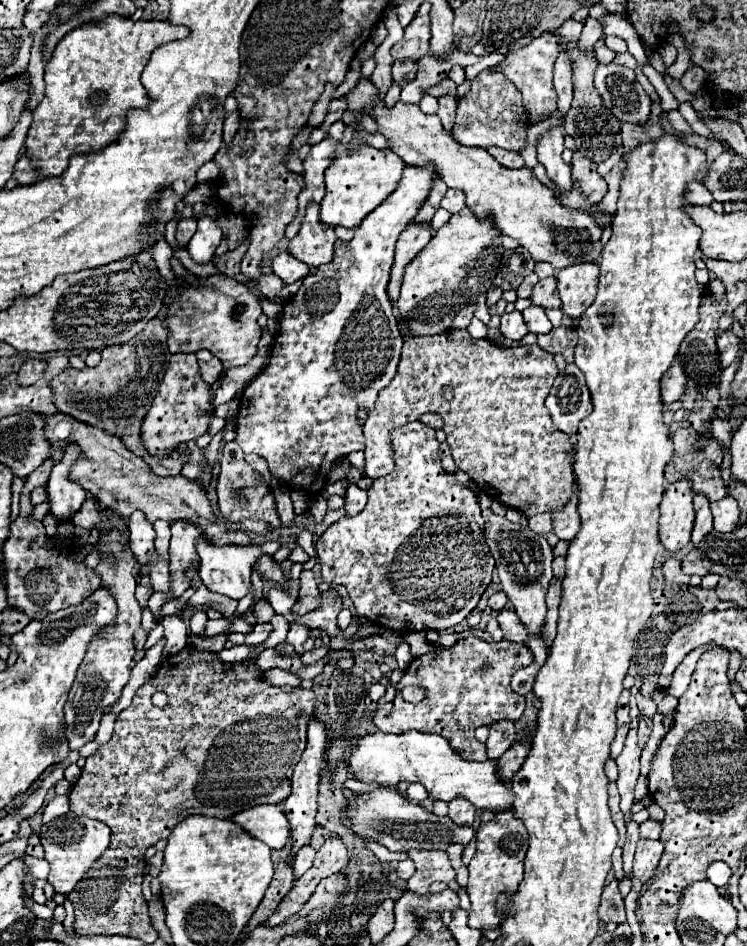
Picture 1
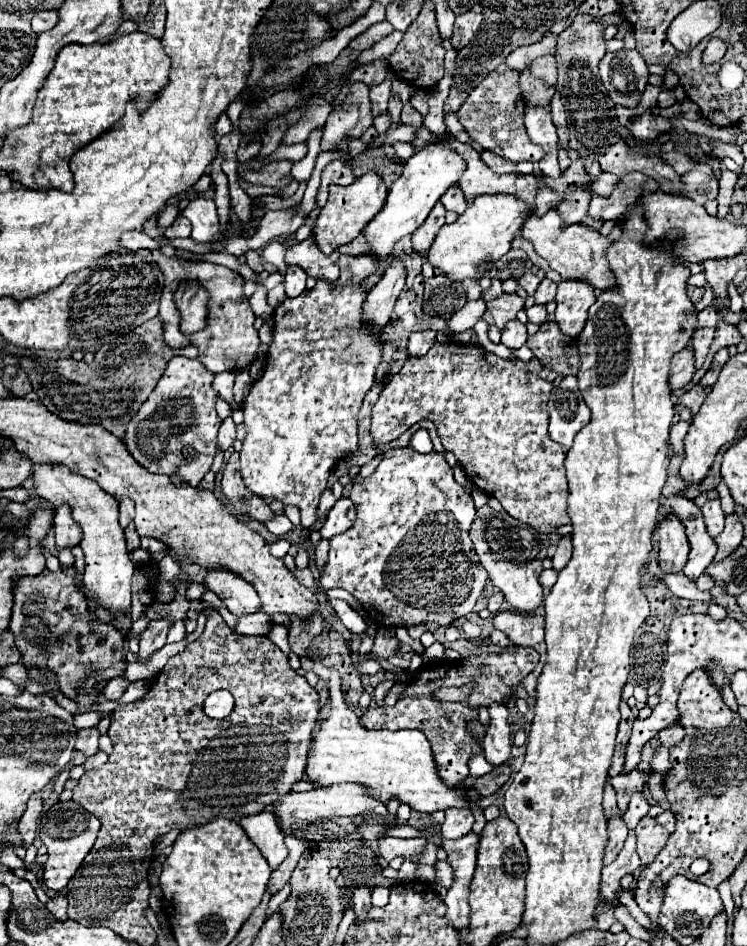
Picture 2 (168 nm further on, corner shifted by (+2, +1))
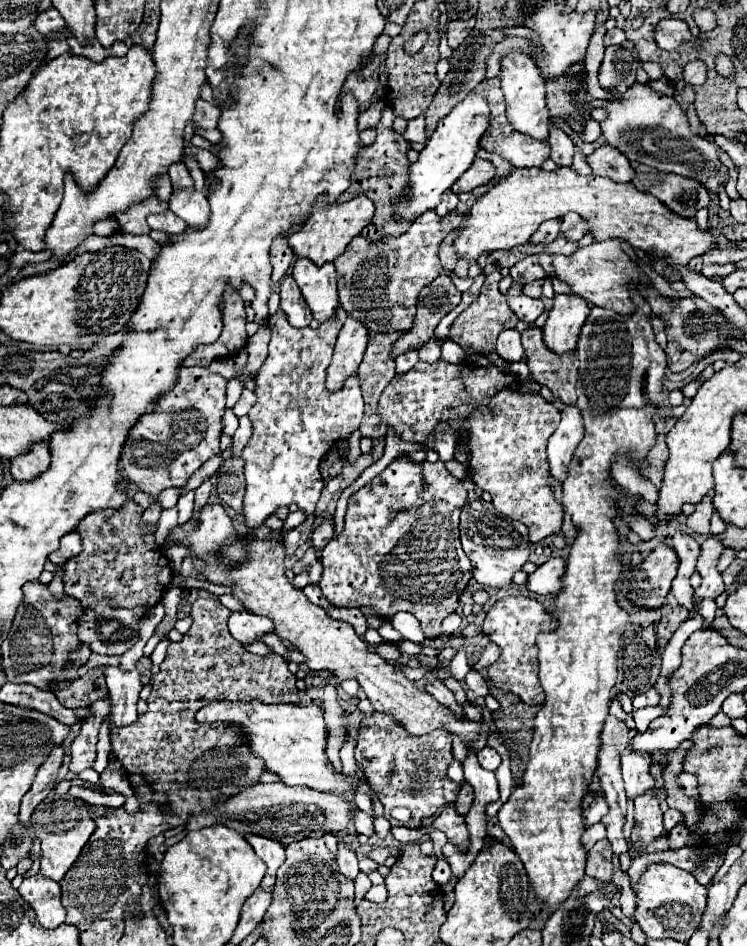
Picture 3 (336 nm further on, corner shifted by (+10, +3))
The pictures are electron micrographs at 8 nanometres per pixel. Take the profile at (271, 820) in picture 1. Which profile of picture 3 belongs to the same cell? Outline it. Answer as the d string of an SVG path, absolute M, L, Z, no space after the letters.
M246 835L246 841L252 845L252 849L256 851L256 855L268 865L266 877L260 883L260 889L274 889L274 881L276 881L276 869L284 863L284 847L274 841L274 839L266 839L260 835Z

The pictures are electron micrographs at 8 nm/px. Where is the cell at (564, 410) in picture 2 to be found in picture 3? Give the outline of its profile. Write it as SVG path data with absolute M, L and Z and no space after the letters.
M572 405L562 409L562 421L554 435L548 441L548 461L550 461L550 475L558 479L560 483L566 481L570 457L574 455L574 449L584 437L584 421L580 417L580 411Z

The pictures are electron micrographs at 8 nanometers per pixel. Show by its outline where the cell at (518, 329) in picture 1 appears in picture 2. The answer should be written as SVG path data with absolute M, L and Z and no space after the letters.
M518 319L508 321L506 327L504 327L504 331L502 331L502 343L504 343L506 347L510 347L510 349L522 347L522 345L526 343L526 337L528 337L526 325L520 323Z

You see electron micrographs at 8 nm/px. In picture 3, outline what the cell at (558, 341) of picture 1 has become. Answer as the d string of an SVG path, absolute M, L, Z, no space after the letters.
M530 327L522 333L522 345L526 349L526 363L532 371L532 379L548 387L554 393L554 397L558 397L564 405L576 405L576 353L552 353L542 341L542 329L536 327Z

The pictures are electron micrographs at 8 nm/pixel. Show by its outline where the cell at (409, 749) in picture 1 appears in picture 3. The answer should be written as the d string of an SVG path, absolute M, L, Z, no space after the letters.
M212 701L206 707L202 707L196 713L198 723L224 723L238 727L246 743L250 745L250 751L264 761L264 769L268 773L274 773L280 777L284 785L304 785L310 789L326 791L326 793L352 793L354 789L362 789L362 783L356 777L344 777L342 773L336 773L332 769L332 763L326 757L326 743L328 743L328 731L324 721L324 711L316 705L298 707L298 705L266 705L262 701L248 701L248 703L230 703L230 701Z

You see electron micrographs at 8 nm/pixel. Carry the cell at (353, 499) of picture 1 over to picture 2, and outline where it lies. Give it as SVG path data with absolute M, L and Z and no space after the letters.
M342 497L342 499L336 501L336 505L332 507L332 511L328 513L328 519L322 525L322 529L320 529L320 535L324 539L330 539L330 537L334 537L334 535L350 529L350 525L354 523L354 519L356 519L354 503L348 497Z

